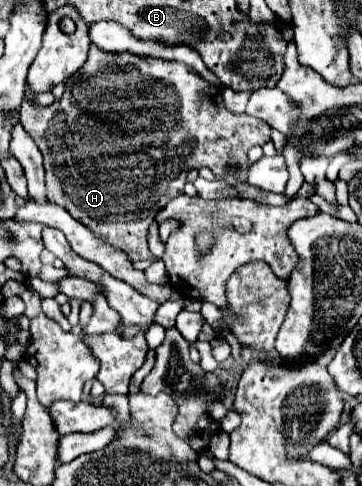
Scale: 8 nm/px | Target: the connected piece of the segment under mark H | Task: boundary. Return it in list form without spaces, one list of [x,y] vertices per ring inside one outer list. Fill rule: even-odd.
[[[91,44],[89,58],[87,58],[85,66],[81,66],[79,74],[73,74],[71,78],[67,78],[65,92],[63,92],[61,100],[57,100],[51,106],[45,106],[45,108],[35,104],[35,102],[23,100],[21,110],[19,110],[19,120],[23,122],[23,128],[27,130],[27,134],[31,134],[31,138],[35,140],[35,144],[39,146],[39,150],[43,154],[47,198],[51,202],[63,206],[75,220],[79,220],[83,226],[87,226],[89,230],[99,234],[107,244],[115,246],[117,250],[123,250],[132,262],[154,260],[153,254],[149,252],[149,246],[147,246],[149,228],[151,228],[151,224],[155,220],[155,214],[171,198],[177,198],[183,192],[189,170],[193,170],[193,168],[195,170],[209,168],[217,178],[223,178],[223,170],[227,170],[227,166],[235,166],[239,170],[239,180],[247,182],[247,170],[249,170],[247,152],[249,152],[249,148],[263,146],[265,142],[271,140],[271,126],[267,126],[263,120],[251,118],[247,114],[229,112],[225,108],[225,104],[223,104],[221,90],[213,88],[209,82],[205,82],[201,76],[197,76],[197,72],[191,66],[179,64],[175,60],[161,60],[161,58],[151,58],[151,56],[135,56],[131,52],[105,52],[105,50],[99,50],[95,44]]]

